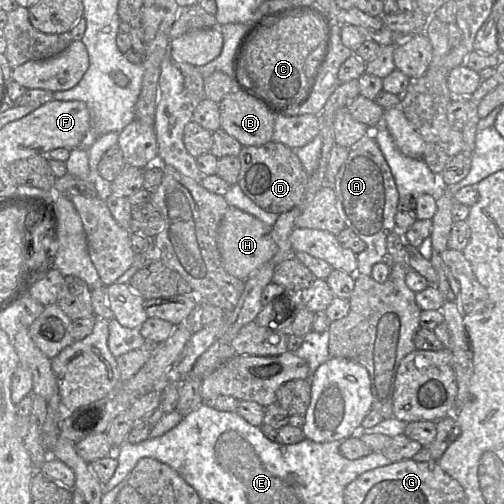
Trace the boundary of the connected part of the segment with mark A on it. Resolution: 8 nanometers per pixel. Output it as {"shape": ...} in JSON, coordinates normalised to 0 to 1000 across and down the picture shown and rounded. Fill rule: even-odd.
{"shape":[[[736,266],[692,296],[688,317],[667,349],[663,379],[669,415],[687,454],[696,456],[726,484],[724,496],[708,506],[710,542],[734,548],[744,524],[770,518],[768,472],[788,452],[784,429],[796,391],[776,335]]]}

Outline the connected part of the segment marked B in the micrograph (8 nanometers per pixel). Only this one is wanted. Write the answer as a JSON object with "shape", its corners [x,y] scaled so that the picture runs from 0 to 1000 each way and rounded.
{"shape":[[[472,179],[435,202],[438,256],[482,292],[540,282],[548,230],[498,190]]]}

